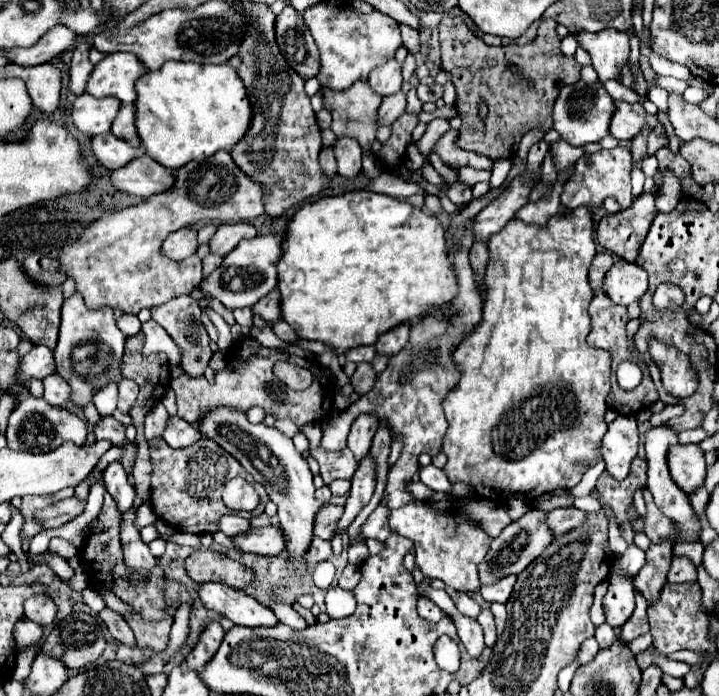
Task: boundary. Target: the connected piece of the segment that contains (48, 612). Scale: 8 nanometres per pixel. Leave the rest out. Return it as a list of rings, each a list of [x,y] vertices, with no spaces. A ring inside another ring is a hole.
[[[33,595],[33,597],[25,599],[23,607],[25,607],[25,617],[43,627],[53,623],[53,619],[57,615],[57,607],[47,595]]]

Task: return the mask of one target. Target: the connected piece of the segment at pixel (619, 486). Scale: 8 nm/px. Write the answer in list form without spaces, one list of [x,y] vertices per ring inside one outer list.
[[[637,457],[633,461],[633,467],[631,467],[631,473],[623,479],[623,481],[617,481],[613,479],[611,475],[607,475],[605,471],[601,473],[601,477],[597,479],[597,493],[601,495],[599,497],[599,503],[601,507],[603,505],[609,505],[613,509],[613,515],[617,519],[617,525],[625,523],[625,521],[631,521],[629,519],[629,505],[633,503],[633,493],[641,487],[645,487],[645,479],[647,479],[647,465],[645,465],[645,459],[643,457]]]

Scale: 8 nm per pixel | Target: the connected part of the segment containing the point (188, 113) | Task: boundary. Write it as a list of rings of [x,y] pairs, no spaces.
[[[165,63],[159,71],[149,71],[137,85],[137,131],[147,155],[163,167],[177,171],[189,161],[203,161],[225,149],[231,151],[251,125],[251,103],[247,89],[227,63]]]

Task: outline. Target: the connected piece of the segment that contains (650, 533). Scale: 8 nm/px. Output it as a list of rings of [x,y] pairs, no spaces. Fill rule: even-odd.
[[[647,487],[643,489],[643,497],[647,503],[647,515],[643,519],[645,535],[651,539],[651,543],[659,543],[659,539],[671,539],[671,527],[675,527],[675,523],[671,523],[671,519],[667,519],[659,511],[659,507],[655,507],[655,501],[651,499],[651,491],[647,491]]]

